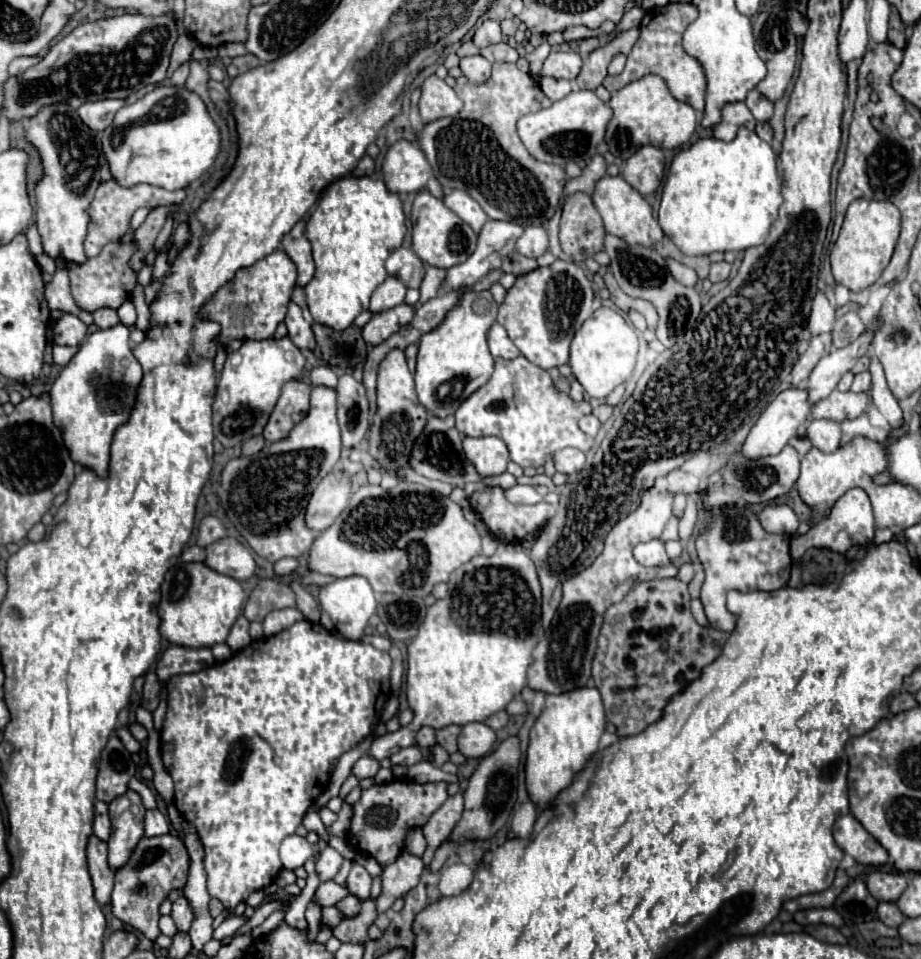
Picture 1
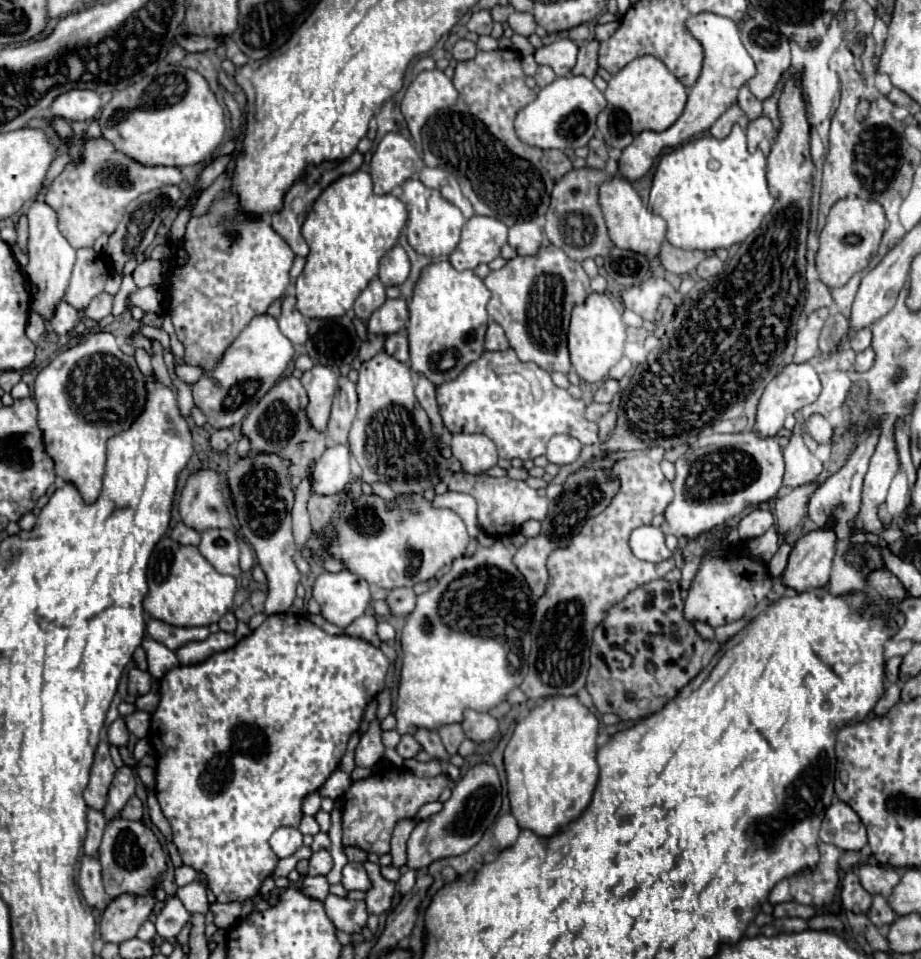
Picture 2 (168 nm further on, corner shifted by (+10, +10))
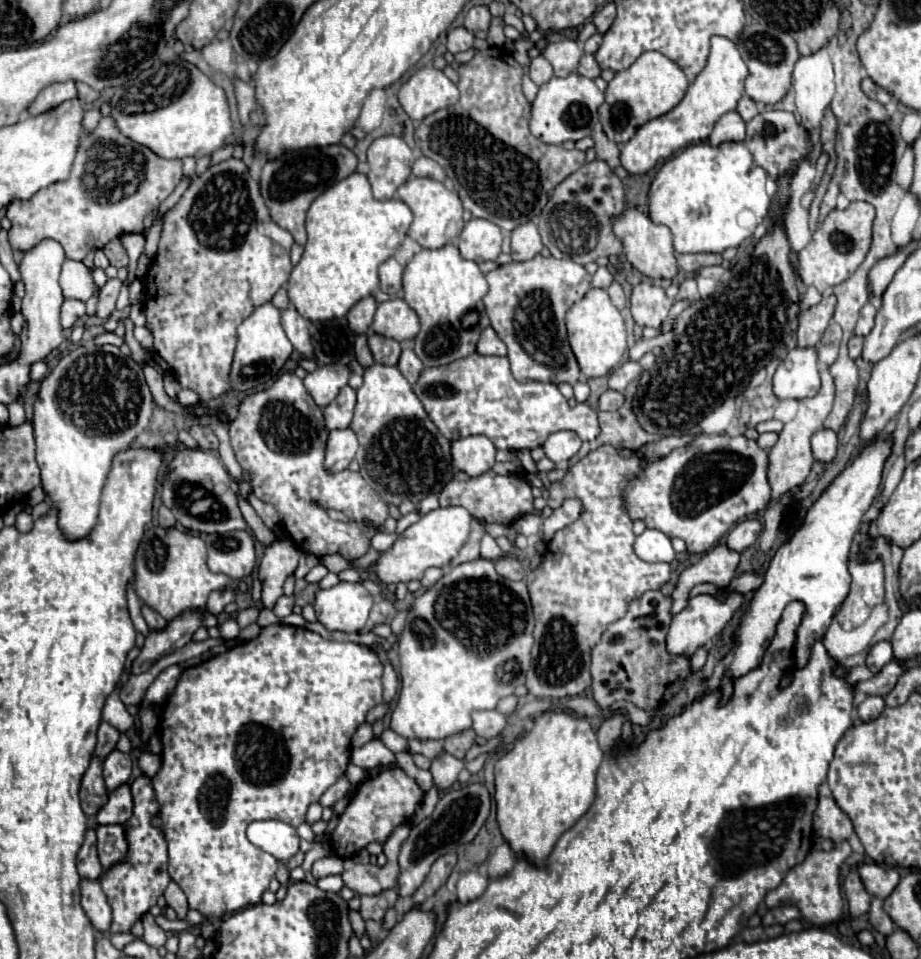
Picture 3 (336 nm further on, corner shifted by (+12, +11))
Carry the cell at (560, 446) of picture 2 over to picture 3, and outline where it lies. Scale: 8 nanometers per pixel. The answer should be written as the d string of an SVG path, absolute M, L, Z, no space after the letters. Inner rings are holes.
M562 430L562 432L554 432L546 442L544 442L544 452L546 456L556 462L556 464L566 464L572 456L576 456L576 452L580 450L582 440L578 438L576 432L570 430Z

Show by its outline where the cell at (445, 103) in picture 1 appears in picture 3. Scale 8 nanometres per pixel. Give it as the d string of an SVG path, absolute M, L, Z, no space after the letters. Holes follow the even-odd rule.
M418 68L400 88L398 100L412 120L424 120L428 114L458 102L456 84L438 68Z

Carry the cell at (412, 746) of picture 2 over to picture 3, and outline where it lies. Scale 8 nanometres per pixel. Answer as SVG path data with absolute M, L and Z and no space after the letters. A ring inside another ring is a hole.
M410 740L408 744L410 744L410 754L424 754L430 760L434 760L434 756L440 756L444 752L440 740Z

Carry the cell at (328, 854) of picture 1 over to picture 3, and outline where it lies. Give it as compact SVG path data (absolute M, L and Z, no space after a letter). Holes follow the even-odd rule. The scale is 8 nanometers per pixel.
M338 856L322 858L322 860L314 862L314 866L312 866L312 876L316 880L324 878L324 876L330 876L330 874L342 874L342 872L344 872L344 860L338 858Z

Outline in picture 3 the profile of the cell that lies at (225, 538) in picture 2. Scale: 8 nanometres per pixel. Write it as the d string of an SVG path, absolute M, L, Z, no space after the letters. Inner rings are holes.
M234 530L228 534L208 534L208 568L222 572L232 580L242 580L254 572L256 552L254 540L246 530Z

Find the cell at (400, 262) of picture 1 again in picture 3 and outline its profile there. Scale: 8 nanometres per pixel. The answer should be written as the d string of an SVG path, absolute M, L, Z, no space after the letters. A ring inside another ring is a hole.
M390 258L380 266L380 290L394 296L402 288L402 266Z

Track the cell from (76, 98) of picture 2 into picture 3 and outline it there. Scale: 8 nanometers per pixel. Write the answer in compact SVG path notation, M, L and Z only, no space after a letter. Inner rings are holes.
M72 80L62 82L62 84L50 84L36 96L36 100L34 100L34 104L30 104L28 112L30 114L42 114L42 112L62 104L64 100L70 100L76 96L78 96L78 92L76 92L76 86Z

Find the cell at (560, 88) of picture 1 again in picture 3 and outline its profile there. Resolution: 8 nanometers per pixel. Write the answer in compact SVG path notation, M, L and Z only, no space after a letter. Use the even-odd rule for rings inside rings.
M540 54L538 58L534 58L534 60L530 62L530 74L528 74L528 76L540 86L540 84L546 84L554 74L552 74L550 62Z

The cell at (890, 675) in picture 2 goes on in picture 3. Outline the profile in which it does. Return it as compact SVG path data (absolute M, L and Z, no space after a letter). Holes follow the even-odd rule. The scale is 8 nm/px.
M878 642L878 644L874 644L872 648L870 648L870 652L868 652L868 656L866 656L866 666L870 668L870 672L880 672L890 660L894 658L894 654L892 654L892 646L890 646L890 642Z

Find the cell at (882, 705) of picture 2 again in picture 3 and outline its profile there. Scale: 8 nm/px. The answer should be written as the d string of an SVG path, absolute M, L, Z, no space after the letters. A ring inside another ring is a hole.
M868 696L864 702L860 702L856 706L856 714L858 714L860 720L870 722L870 720L876 720L882 714L884 706L886 704L884 704L884 698L882 696Z

